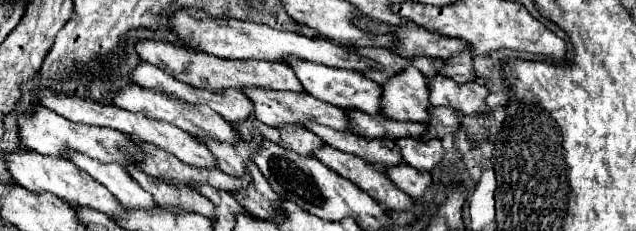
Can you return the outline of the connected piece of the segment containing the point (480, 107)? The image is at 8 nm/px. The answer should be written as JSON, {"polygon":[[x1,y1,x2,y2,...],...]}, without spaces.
{"polygon":[[435,76,435,78,429,78,427,84,429,84,429,102,431,102,431,106,457,108,463,114,479,114,479,112,489,108,485,104,485,98,487,98,489,92,479,82,457,84,451,78]]}

